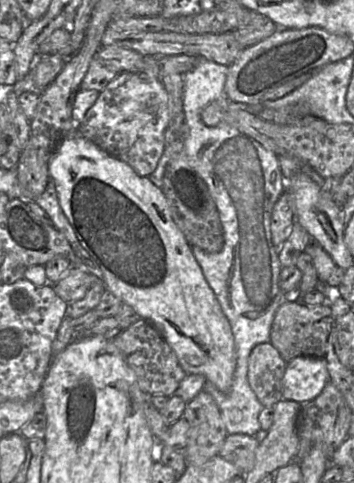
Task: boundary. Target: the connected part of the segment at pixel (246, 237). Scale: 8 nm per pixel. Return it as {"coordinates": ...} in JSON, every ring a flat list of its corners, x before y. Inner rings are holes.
{"coordinates":[[200,58,191,71,182,75,183,108,188,127,188,135,184,140,184,149,190,165,206,183,216,204,222,224,224,246,220,252,209,253,197,246,191,248,206,281,213,290,224,315,230,323,236,352,236,369,230,389,223,392,218,390,211,382,206,381,203,390,209,393,216,402,228,434,253,436,261,430,258,416,263,406,248,382,248,358,256,345,270,341,274,316,284,302,284,292,279,286,279,275,282,266,277,253,278,247,272,242,271,216,276,202,286,191,286,182,281,172,279,158,274,152,266,149,257,140,226,122,220,122,214,127,206,126,202,122,201,112,208,104,227,105,228,103,236,103,228,98,225,91,228,69,229,66]]}

